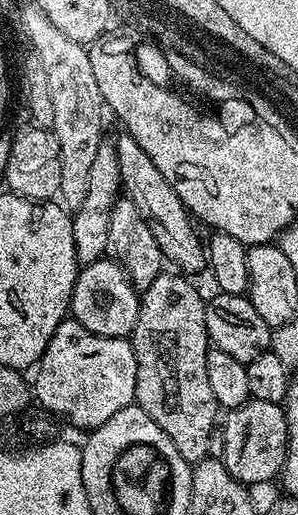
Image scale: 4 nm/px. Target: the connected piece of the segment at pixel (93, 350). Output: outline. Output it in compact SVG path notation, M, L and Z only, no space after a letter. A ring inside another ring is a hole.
M70 316L64 318L61 324L57 324L57 332L49 340L42 358L37 363L33 378L33 398L40 402L42 409L48 415L56 419L68 422L76 426L82 432L95 430L109 416L117 416L121 408L132 405L135 402L135 389L137 388L137 356L133 352L130 341L125 338L110 338L109 336L97 336L89 332L76 318Z

